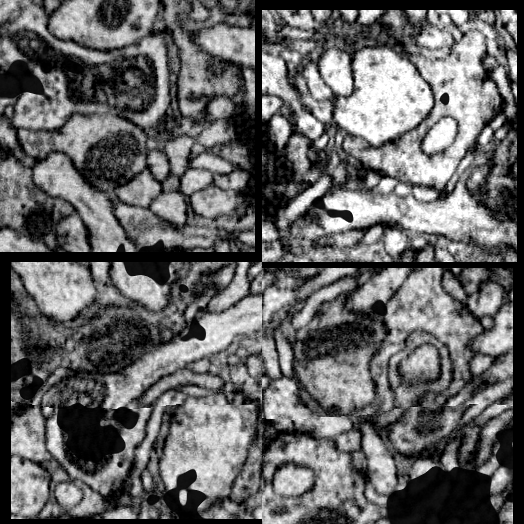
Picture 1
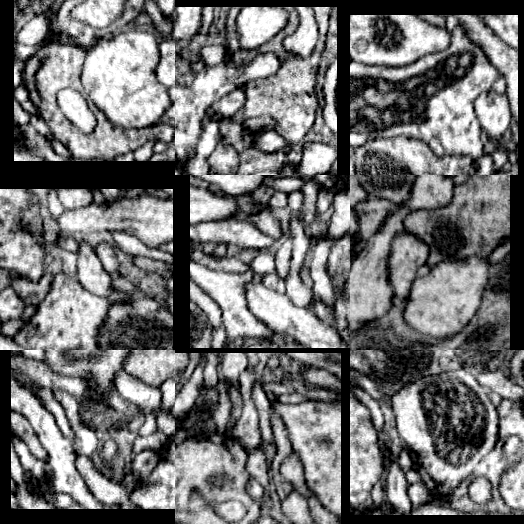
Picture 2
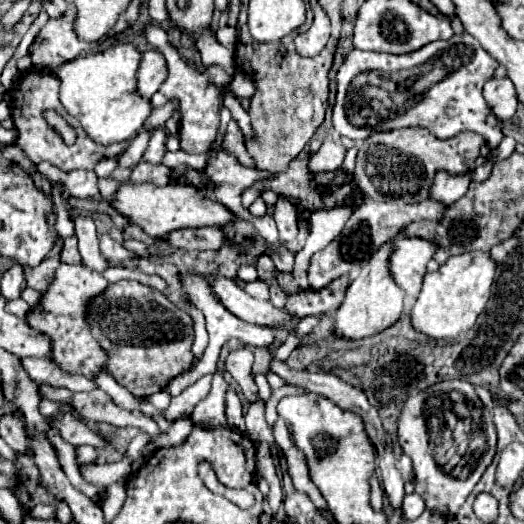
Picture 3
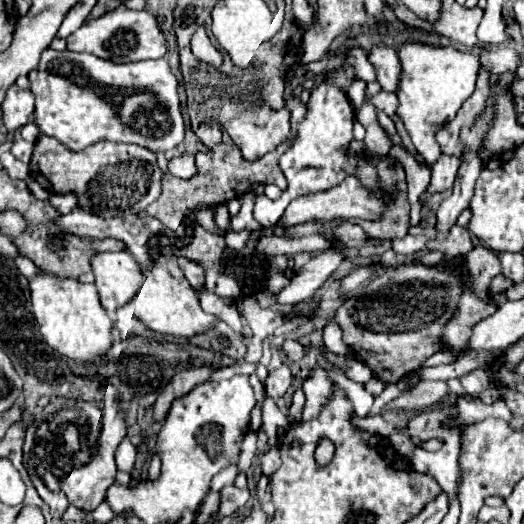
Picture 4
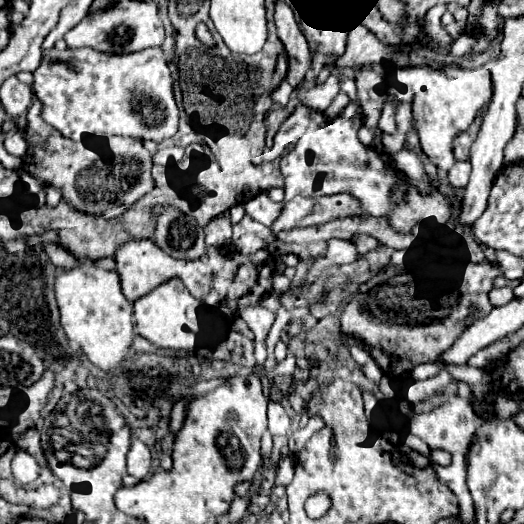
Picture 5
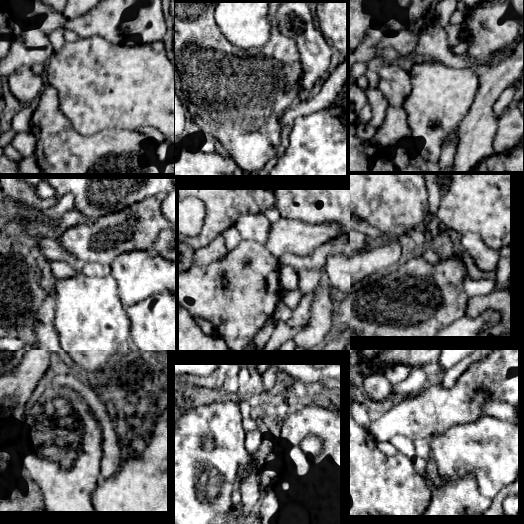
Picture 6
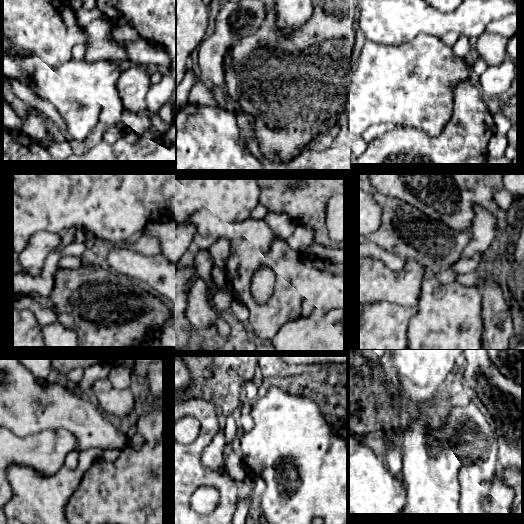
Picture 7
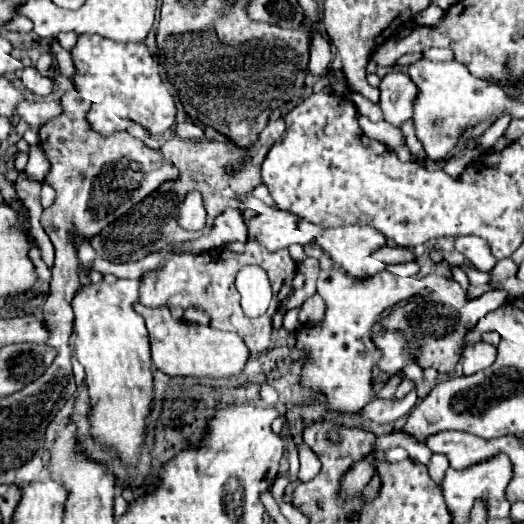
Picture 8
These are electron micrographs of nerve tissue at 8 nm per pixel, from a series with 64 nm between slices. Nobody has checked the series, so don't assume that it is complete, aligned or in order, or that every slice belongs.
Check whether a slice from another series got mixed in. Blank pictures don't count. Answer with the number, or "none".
none

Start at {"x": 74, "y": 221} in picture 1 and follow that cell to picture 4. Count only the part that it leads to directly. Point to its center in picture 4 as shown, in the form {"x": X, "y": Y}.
{"x": 119, "y": 278}

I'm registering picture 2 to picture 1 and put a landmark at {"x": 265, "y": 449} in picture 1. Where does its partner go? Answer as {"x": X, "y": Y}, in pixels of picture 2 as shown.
{"x": 249, "y": 450}

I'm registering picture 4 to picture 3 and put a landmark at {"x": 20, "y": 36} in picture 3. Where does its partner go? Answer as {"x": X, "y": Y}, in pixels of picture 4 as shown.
{"x": 509, "y": 24}

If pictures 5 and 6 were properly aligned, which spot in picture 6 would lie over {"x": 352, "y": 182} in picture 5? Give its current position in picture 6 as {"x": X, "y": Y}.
{"x": 348, "y": 203}

